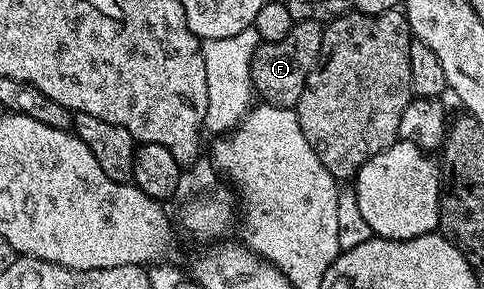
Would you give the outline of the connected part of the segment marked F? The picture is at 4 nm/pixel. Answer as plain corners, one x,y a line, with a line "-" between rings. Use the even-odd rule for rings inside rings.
296,21
285,39
260,43
251,64
251,84
260,102
282,109
295,108
313,67
319,64
323,30
318,21

